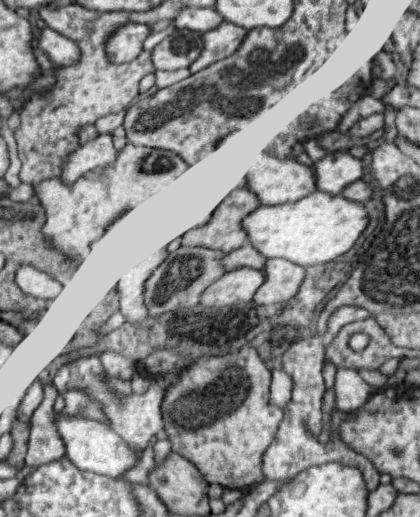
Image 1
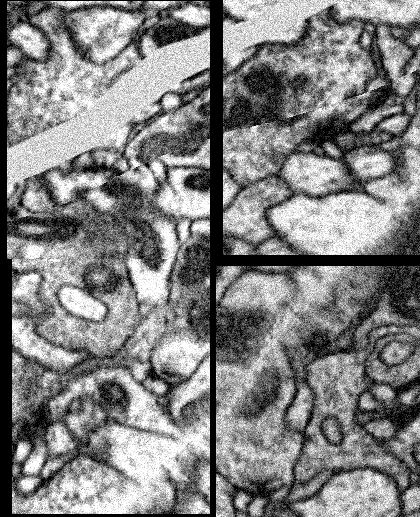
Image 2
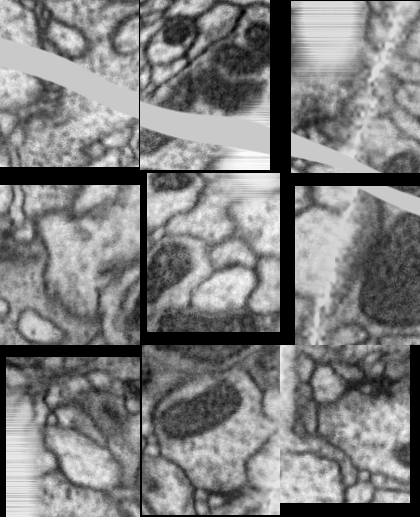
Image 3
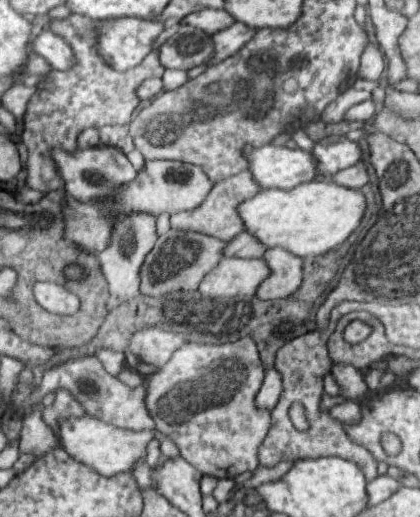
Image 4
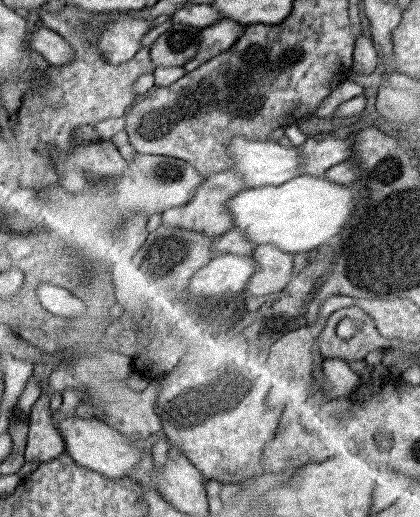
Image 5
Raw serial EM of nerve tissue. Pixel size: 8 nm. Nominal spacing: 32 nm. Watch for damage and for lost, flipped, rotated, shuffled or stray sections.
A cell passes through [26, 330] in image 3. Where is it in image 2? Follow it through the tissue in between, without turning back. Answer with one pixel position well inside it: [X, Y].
[81, 303]

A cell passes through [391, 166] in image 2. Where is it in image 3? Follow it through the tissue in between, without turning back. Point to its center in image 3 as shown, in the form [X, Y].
[330, 191]

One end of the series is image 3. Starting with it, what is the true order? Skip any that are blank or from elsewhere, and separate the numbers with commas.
3, 1, 5, 4, 2

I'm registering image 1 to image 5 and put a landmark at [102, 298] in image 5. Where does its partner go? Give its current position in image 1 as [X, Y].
[107, 304]

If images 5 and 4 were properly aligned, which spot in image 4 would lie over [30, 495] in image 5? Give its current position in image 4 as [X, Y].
[23, 490]

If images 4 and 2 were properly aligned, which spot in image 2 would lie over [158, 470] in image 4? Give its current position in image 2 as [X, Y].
[190, 464]

